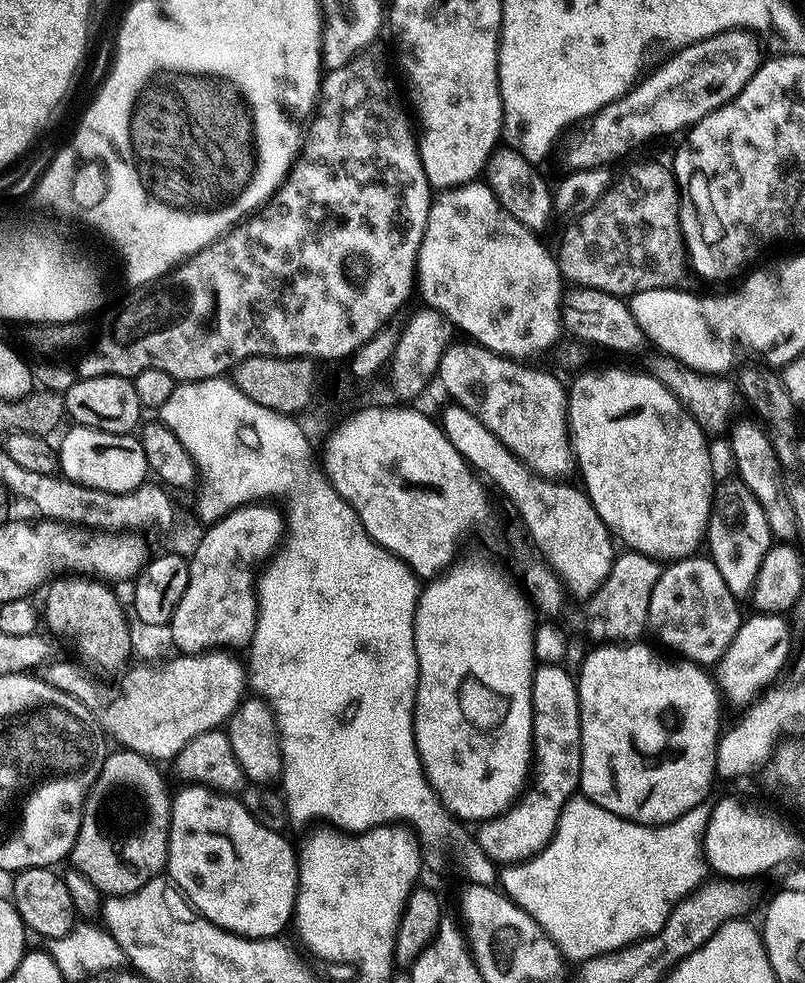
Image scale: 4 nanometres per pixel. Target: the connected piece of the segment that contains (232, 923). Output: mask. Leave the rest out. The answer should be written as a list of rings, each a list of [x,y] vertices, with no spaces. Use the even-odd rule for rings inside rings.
[[[184,786],[180,793],[172,796],[172,825],[168,831],[168,863],[166,865],[167,875],[173,884],[184,893],[187,903],[196,909],[214,926],[218,926],[227,932],[233,932],[235,936],[247,936],[250,940],[267,940],[279,937],[284,927],[289,927],[296,910],[296,889],[298,887],[298,852],[292,849],[292,844],[287,840],[287,835],[266,830],[246,810],[246,806],[235,795],[217,792],[207,786]]]

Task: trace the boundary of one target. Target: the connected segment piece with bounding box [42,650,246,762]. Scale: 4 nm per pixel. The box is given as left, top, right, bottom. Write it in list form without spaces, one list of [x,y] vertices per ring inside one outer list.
[[[209,650],[199,654],[176,654],[173,660],[165,659],[163,662],[140,662],[137,663],[137,668],[130,669],[117,682],[116,688],[107,688],[102,681],[95,680],[83,663],[49,663],[43,669],[42,679],[48,685],[78,698],[82,706],[92,711],[95,723],[102,729],[103,735],[105,732],[110,739],[117,740],[121,749],[137,752],[139,756],[146,756],[153,762],[171,761],[182,750],[182,746],[186,746],[186,742],[198,738],[198,734],[203,732],[219,729],[240,701],[245,699],[246,668],[232,656],[235,655],[228,650]]]

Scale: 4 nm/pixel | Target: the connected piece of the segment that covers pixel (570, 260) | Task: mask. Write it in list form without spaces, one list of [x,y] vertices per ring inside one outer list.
[[[628,200],[624,208],[628,208],[628,212],[620,212],[620,232],[616,232],[616,220],[608,224],[608,236],[604,236],[604,232],[592,232],[592,224],[588,224],[585,212],[578,216],[576,228],[565,230],[564,242],[558,251],[561,277],[569,285],[597,288],[621,298],[631,298],[642,290],[677,287],[686,273],[679,208],[672,208],[672,212],[656,212],[656,228],[652,228],[652,236],[648,236],[648,216],[636,212],[640,204]]]

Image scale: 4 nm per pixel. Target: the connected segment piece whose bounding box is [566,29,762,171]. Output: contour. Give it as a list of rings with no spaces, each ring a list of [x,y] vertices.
[[[732,29],[719,32],[688,47],[677,49],[672,54],[672,58],[654,72],[649,75],[647,73],[626,95],[608,103],[602,111],[589,119],[586,127],[590,127],[581,134],[578,142],[566,156],[570,164],[568,166],[577,171],[603,167],[613,163],[614,158],[628,153],[637,146],[638,142],[644,142],[651,136],[664,136],[680,130],[685,131],[704,118],[706,114],[736,99],[737,94],[745,88],[746,82],[756,73],[762,63],[760,48],[754,39],[756,38],[745,29]]]

